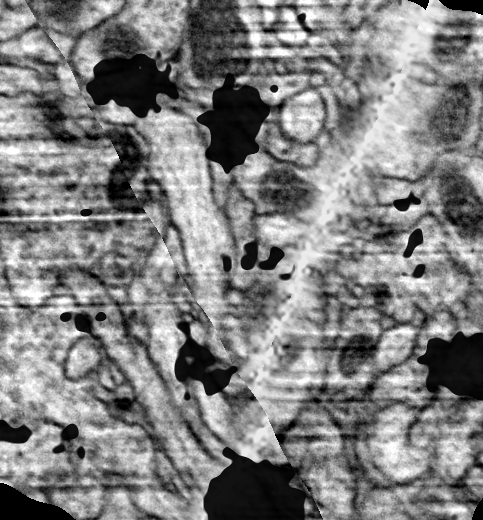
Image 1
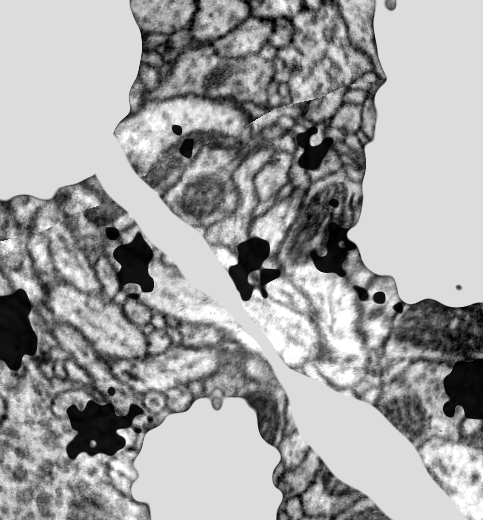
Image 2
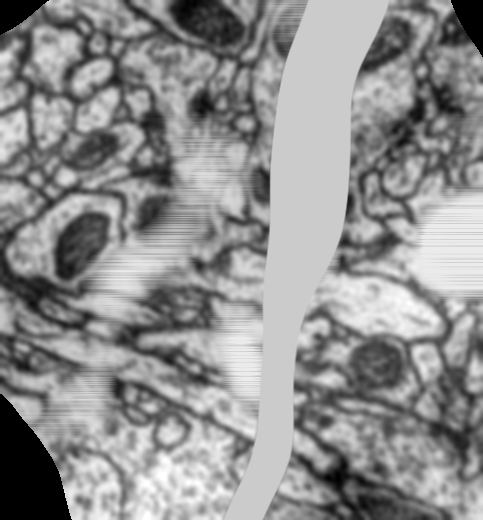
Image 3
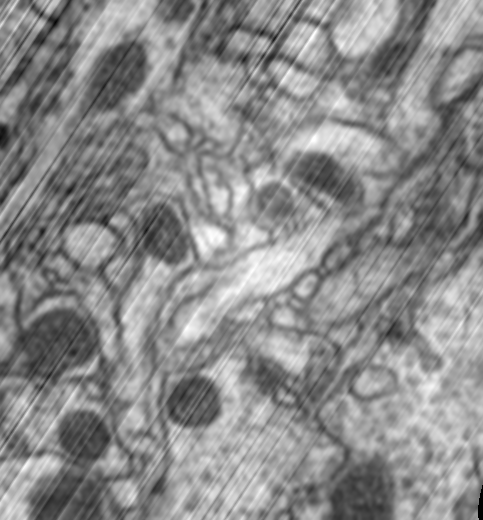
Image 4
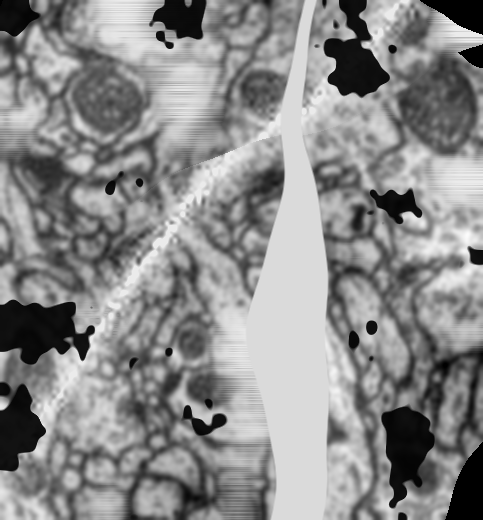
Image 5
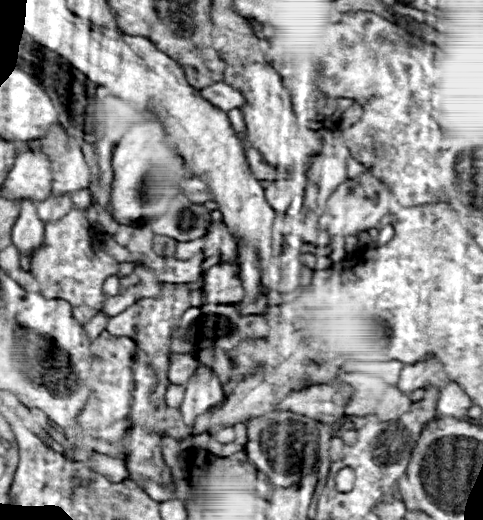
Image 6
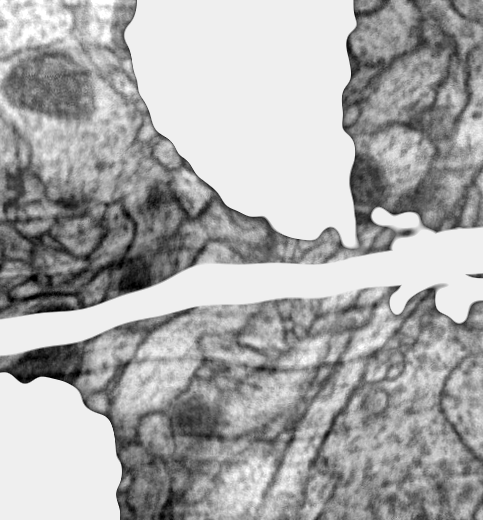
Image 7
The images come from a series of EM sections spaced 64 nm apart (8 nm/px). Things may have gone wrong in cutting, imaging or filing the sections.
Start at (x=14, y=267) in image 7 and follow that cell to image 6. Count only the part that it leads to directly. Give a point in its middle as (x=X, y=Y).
(x=258, y=514)

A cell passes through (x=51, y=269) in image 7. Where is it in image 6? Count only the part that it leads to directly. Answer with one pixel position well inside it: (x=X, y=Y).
(x=327, y=403)

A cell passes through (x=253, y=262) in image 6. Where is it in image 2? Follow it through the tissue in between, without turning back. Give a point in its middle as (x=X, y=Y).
(x=278, y=289)

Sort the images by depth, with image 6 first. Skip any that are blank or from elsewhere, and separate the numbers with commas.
6, 5, 4, 2, 1, 3, 7

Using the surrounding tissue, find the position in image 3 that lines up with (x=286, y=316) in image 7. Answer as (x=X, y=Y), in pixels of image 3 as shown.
(x=205, y=305)

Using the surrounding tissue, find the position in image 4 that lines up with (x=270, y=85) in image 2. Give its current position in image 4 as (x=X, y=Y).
(x=262, y=122)

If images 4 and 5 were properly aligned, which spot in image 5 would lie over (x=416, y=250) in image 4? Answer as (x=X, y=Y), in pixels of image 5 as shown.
(x=394, y=357)

